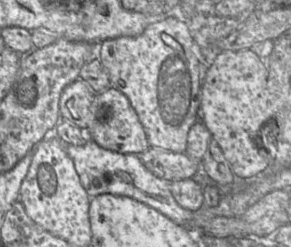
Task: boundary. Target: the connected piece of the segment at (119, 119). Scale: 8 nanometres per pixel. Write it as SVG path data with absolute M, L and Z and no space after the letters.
M114 87L96 93L90 108L88 138L100 147L121 154L141 154L150 148L147 136L129 99Z

